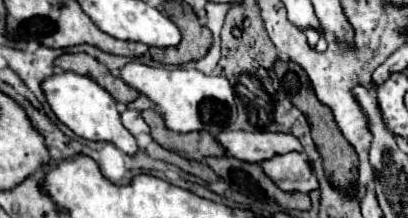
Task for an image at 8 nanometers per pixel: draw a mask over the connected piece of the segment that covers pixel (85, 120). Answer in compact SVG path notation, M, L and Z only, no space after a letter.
M57 72L51 78L47 78L41 84L41 88L45 90L45 96L47 96L49 106L55 112L55 116L65 126L69 126L77 136L81 136L85 140L113 142L125 154L135 154L137 152L139 146L137 146L135 136L123 126L123 122L119 122L121 114L117 110L117 102L97 82L91 82L91 78L83 78L79 74Z

